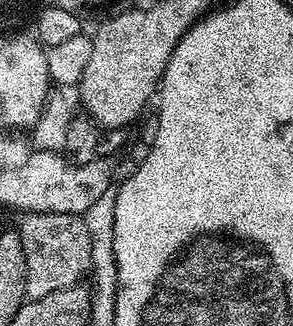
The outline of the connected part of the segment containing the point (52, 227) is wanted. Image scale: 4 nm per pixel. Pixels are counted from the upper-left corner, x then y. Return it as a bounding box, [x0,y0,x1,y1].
[18,212,92,300]

